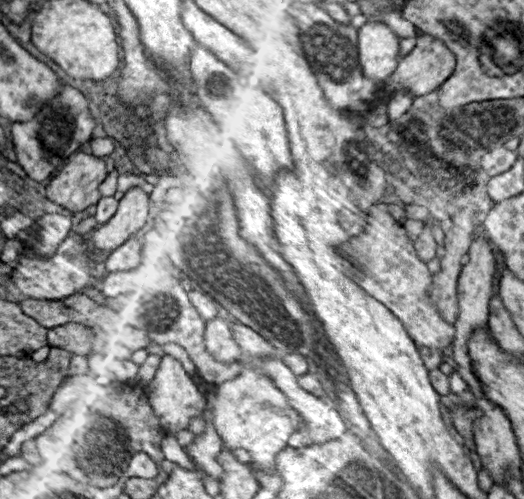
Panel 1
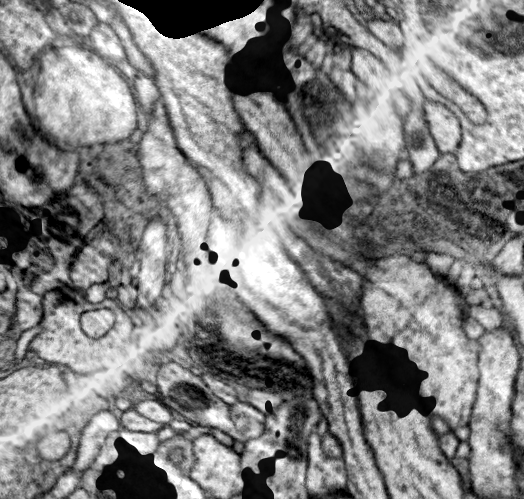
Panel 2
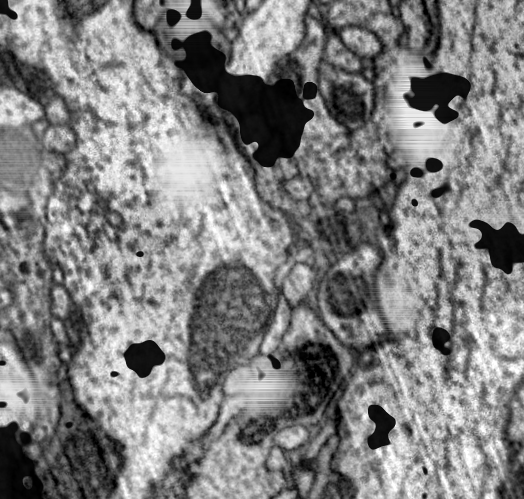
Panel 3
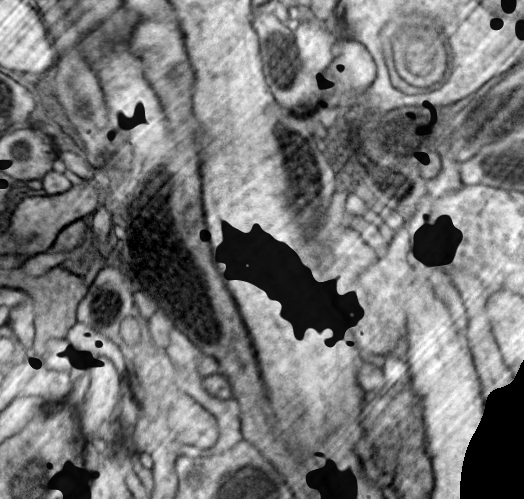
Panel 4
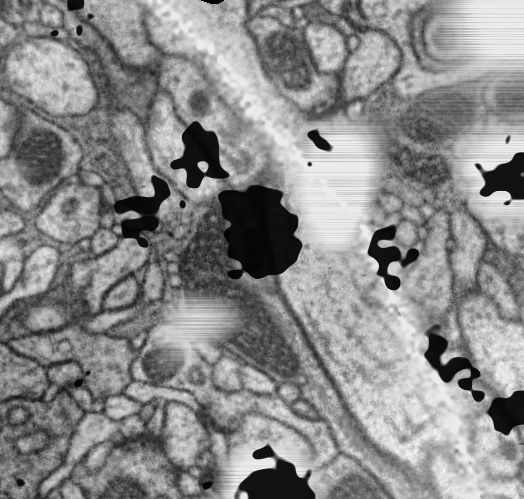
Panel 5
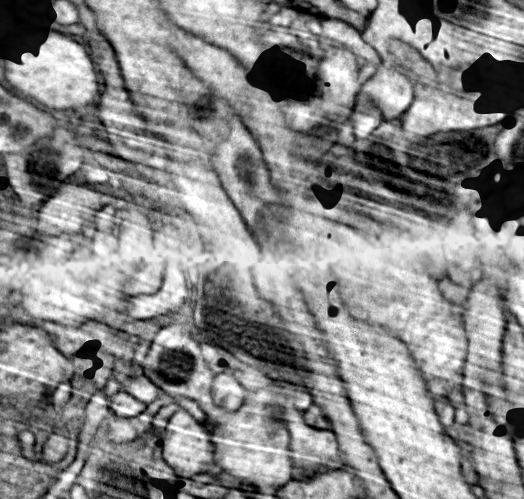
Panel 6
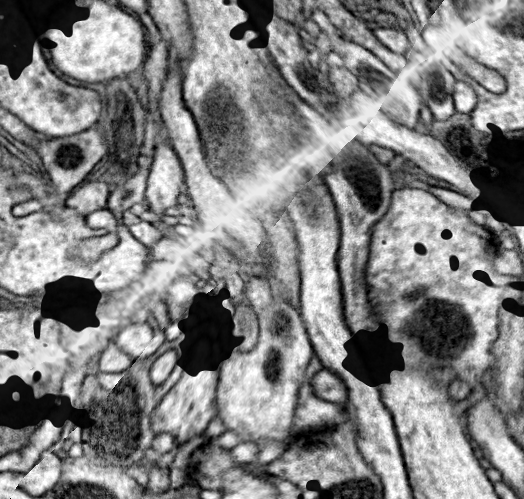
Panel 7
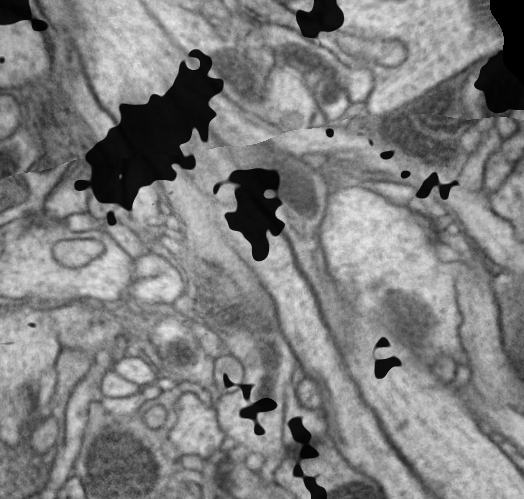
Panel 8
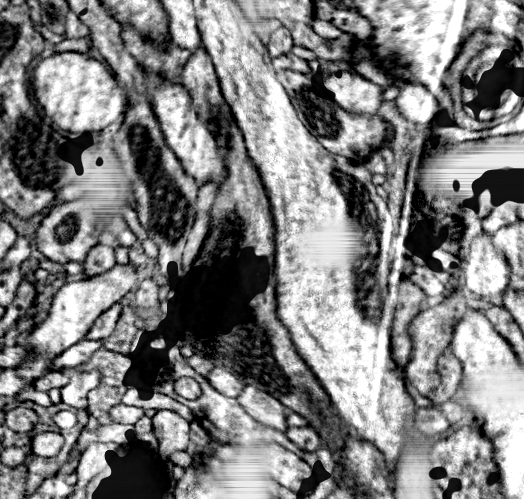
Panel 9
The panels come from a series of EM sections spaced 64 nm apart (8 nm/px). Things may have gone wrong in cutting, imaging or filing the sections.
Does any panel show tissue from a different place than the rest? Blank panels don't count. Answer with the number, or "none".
3

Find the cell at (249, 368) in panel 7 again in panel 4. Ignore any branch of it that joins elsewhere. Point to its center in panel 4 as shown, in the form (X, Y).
(178, 422)

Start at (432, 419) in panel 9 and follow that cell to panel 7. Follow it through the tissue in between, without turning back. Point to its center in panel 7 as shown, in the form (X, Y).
(457, 391)

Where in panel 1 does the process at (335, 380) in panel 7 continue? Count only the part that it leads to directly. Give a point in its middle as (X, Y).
(310, 381)

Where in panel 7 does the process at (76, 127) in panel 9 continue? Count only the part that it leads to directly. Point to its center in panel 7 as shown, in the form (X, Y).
(90, 41)

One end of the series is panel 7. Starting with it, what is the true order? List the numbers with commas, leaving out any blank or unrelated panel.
7, 8, 2, 6, 1, 5, 4, 9

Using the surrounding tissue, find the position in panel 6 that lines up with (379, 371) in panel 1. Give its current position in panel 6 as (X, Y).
(382, 400)

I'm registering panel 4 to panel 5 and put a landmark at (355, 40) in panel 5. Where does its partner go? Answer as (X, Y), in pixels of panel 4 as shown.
(336, 49)

